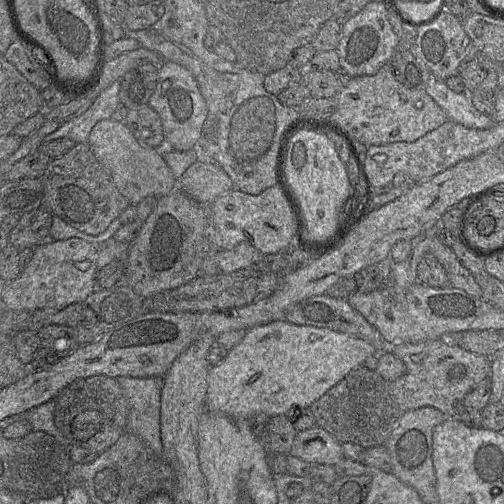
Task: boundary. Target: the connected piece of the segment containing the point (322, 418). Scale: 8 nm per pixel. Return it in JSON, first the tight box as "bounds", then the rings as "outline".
{"bounds":[309,339,490,449],"outline":[[[447,339],[421,343],[389,345],[403,361],[405,373],[387,382],[374,370],[374,359],[350,371],[309,408],[316,425],[329,432],[340,443],[353,443],[365,449],[382,446],[400,421],[403,412],[433,407],[447,418],[457,418],[464,397],[490,377],[490,357],[472,353]]]}

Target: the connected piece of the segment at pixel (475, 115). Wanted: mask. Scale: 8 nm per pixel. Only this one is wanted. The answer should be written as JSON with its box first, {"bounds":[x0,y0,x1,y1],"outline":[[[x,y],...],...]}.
{"bounds":[425,74,495,129],"outline":[[[432,74],[425,91],[442,108],[448,120],[476,129],[488,129],[495,124],[491,116],[476,110],[468,93],[451,90],[445,81],[433,77]]]}

